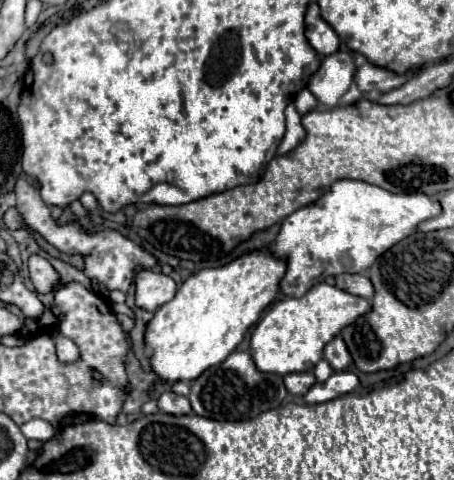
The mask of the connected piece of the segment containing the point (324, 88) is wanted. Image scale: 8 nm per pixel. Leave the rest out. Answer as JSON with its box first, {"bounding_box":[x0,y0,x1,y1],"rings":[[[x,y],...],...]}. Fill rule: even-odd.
{"bounding_box":[309,51,355,107],"rings":[[[337,51],[323,59],[319,71],[309,81],[309,91],[327,107],[335,107],[339,99],[347,93],[355,75],[353,55],[347,51]]]}

